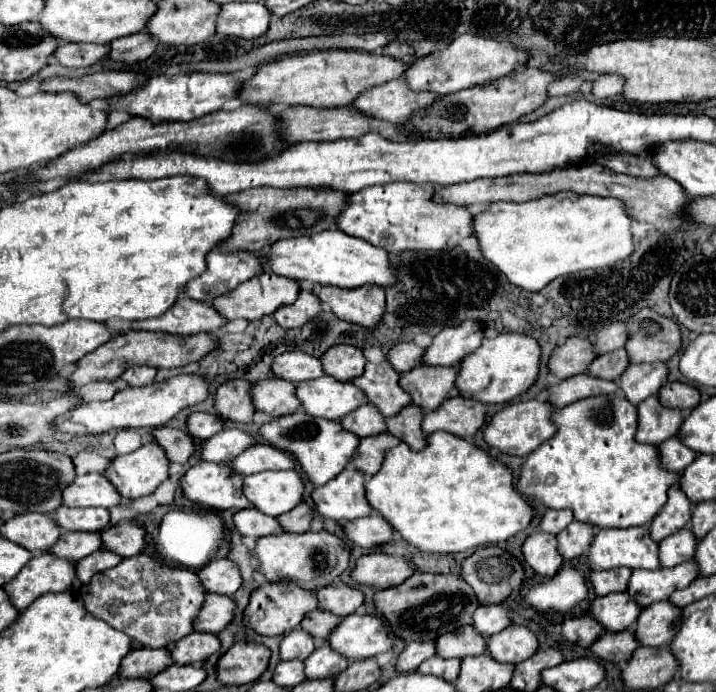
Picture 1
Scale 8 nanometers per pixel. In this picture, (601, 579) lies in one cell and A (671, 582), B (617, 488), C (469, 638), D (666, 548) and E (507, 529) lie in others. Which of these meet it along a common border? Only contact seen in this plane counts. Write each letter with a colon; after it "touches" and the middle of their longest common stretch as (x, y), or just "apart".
A: touches (628, 579)
B: apart
C: apart
D: apart
E: apart

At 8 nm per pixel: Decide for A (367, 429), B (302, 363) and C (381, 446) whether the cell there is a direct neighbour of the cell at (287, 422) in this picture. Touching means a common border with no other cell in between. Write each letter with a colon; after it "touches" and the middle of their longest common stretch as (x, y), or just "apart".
A: touches (349, 430)
B: apart
C: touches (354, 451)

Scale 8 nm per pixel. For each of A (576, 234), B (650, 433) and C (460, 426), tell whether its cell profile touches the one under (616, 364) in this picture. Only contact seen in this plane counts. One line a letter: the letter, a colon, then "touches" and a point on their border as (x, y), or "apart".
A: apart
B: apart
C: apart

